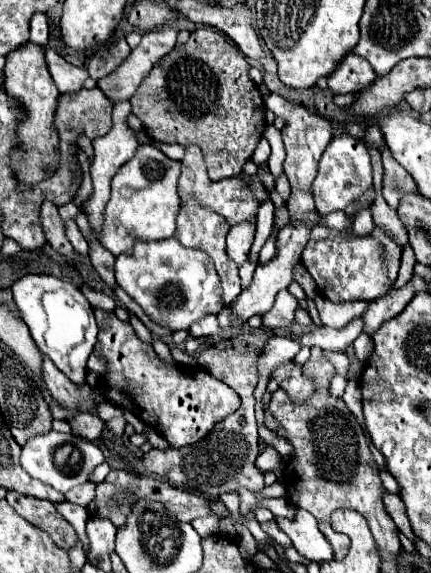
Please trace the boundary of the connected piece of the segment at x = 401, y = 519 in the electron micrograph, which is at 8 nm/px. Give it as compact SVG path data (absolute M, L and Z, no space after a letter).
M383 493L383 505L385 505L385 511L391 515L391 519L395 521L395 525L399 527L401 533L405 533L409 539L415 539L411 527L409 527L409 519L407 519L407 513L405 513L405 505L401 501L401 497L397 495L391 495L391 493Z

